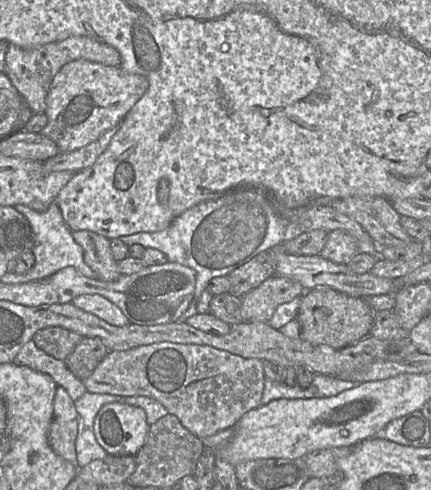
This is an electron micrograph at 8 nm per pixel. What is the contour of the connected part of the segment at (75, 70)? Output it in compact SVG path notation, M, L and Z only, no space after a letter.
M85 59L69 62L55 75L49 88L45 109L48 123L41 133L57 145L59 153L78 150L119 126L148 87L146 77L128 73L120 66Z

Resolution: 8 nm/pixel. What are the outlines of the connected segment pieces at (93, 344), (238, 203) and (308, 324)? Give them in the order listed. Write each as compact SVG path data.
M83 338L64 362L75 377L84 381L108 353L109 349L101 339Z
M250 186L234 189L217 199L187 209L171 225L158 232L139 232L119 237L129 247L140 244L163 252L168 262L188 266L196 271L194 298L177 323L186 323L197 314L197 303L211 279L227 276L259 253L282 244L291 237L291 221L266 191Z
M315 288L307 290L300 299L295 319L300 325L300 338L312 345L339 349L369 335L375 312L363 298L349 296L332 288Z

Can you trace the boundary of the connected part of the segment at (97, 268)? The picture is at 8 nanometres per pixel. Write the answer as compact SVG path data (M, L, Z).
M78 230L72 233L75 241L81 245L84 261L102 281L114 281L121 277L111 251L111 240L92 231Z

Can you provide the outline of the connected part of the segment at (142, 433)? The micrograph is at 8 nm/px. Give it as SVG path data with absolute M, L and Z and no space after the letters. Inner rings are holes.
M122 401L105 404L94 420L96 440L111 456L136 456L149 429L146 412Z

